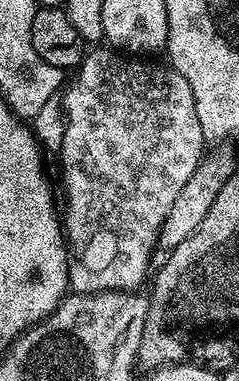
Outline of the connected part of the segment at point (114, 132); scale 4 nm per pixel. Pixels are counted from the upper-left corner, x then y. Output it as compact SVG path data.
M97 46L94 50L86 51L85 59L81 61L79 67L76 69L75 75L77 77L73 80L73 85L64 91L63 103L65 105L65 133L63 134L63 146L59 153L61 159L61 180L65 183L65 204L63 200L63 227L65 230L65 239L71 249L71 259L69 262L69 286L73 292L128 292L130 290L140 289L141 283L145 280L145 275L149 272L149 259L153 256L153 247L156 249L159 244L159 237L161 234L161 227L167 218L167 212L171 210L172 204L175 202L175 197L178 196L179 190L183 190L183 186L187 186L187 178L191 178L191 174L195 174L197 165L203 159L201 151L207 147L207 141L203 130L199 126L199 114L195 114L195 98L191 94L191 86L187 86L187 78L183 78L183 74L179 74L171 66L161 64L148 64L148 59L145 58L130 58L128 55L122 54L120 51L114 50L109 46Z

